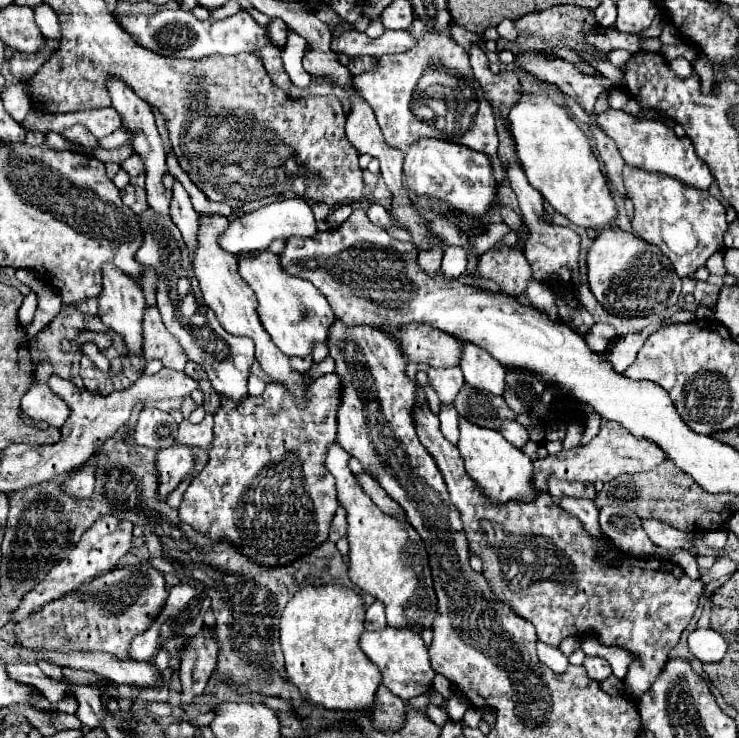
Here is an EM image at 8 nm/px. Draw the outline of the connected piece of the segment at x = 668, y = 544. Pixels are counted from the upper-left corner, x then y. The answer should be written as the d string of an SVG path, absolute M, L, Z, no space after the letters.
M642 520L642 528L646 530L646 534L650 536L650 540L660 546L666 548L668 552L676 550L676 548L688 548L692 544L692 534L684 534L664 522L658 520Z

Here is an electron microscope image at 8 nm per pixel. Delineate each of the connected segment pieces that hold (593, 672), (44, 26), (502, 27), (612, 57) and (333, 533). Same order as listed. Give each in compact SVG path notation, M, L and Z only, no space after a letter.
M586 658L584 660L584 668L586 668L588 676L592 680L596 680L596 682L602 682L604 678L608 678L612 674L610 664L606 660L602 660L602 658Z
M40 4L34 8L38 28L44 36L48 36L54 42L60 42L60 22L56 18L56 12L48 4Z
M502 20L502 22L496 26L496 30L498 30L500 38L504 38L504 40L514 42L514 40L518 38L518 32L516 32L516 28L514 28L512 20Z
M616 49L608 55L608 60L617 67L621 68L631 57L631 54L624 49Z
M338 506L336 516L334 516L332 524L330 524L330 540L338 542L342 536L346 536L346 512Z

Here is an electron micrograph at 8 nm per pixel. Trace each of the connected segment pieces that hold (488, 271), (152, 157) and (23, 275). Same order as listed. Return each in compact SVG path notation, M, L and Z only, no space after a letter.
M502 246L490 248L478 258L472 278L490 280L498 284L504 294L520 296L532 282L532 270L520 248Z
M108 78L106 80L106 88L108 88L108 94L112 98L112 106L120 112L122 120L124 120L124 126L132 132L136 132L136 138L132 140L132 148L136 154L142 156L144 164L146 164L146 194L148 194L148 204L150 208L156 212L156 214L162 214L162 216L170 216L170 200L172 200L172 190L166 190L162 186L162 176L168 172L166 170L166 150L162 146L162 140L160 140L160 134L156 130L156 124L154 124L154 114L150 110L150 106L138 98L134 94L134 90L128 90L130 86L126 86L126 82L122 82L120 78Z
M18 270L16 278L20 282L28 282L28 286L38 294L38 310L36 316L32 320L32 324L26 326L28 338L32 338L34 334L38 334L46 324L50 324L54 320L54 316L60 312L63 302L60 293L49 284L46 284L40 278L36 278L34 272L28 270Z

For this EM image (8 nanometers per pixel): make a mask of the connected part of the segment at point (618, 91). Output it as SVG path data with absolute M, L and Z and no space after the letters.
M612 88L612 92L610 92L610 106L612 108L624 108L628 104L628 100L630 100L630 96L626 94L624 88Z

